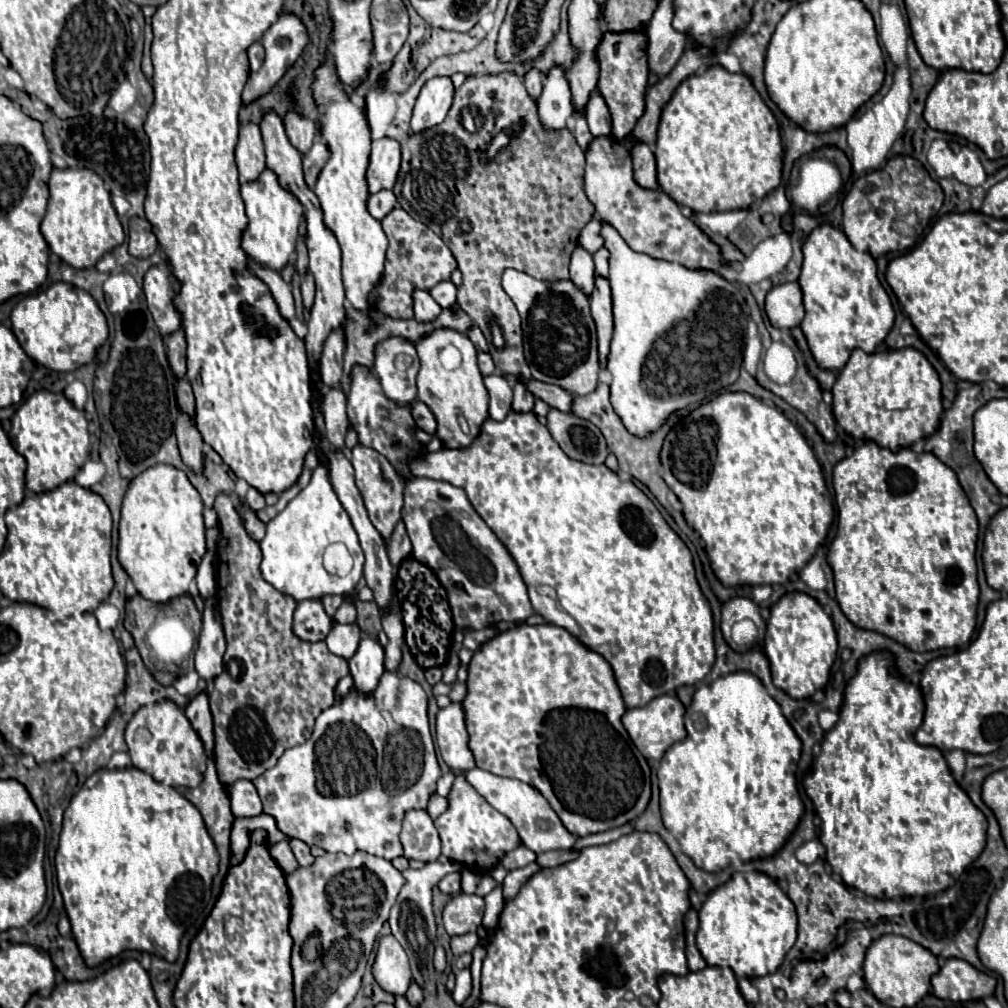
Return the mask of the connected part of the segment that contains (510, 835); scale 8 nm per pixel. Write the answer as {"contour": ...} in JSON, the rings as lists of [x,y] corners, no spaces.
{"contour":[[[462,773],[456,775],[456,781],[446,799],[448,809],[434,821],[434,825],[442,839],[442,855],[446,855],[450,861],[462,863],[472,871],[486,875],[500,863],[500,859],[508,851],[522,845],[522,839],[518,839],[518,831],[514,831],[514,825],[502,813],[490,807]]]}

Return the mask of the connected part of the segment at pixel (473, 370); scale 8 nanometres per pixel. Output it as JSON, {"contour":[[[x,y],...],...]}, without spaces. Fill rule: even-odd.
{"contour":[[[442,327],[434,329],[428,335],[416,341],[416,351],[420,357],[420,373],[418,373],[418,399],[430,407],[438,421],[436,435],[442,439],[444,447],[464,447],[466,441],[478,435],[480,425],[488,419],[488,391],[482,383],[482,373],[476,361],[476,347],[468,339],[468,335]],[[456,411],[462,411],[470,431],[464,433],[456,421]]]}

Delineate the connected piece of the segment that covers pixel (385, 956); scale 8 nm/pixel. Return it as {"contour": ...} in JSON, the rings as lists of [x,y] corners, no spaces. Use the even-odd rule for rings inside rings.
{"contour":[[[394,935],[380,937],[372,971],[384,991],[388,991],[392,995],[406,993],[412,973],[410,973],[410,965],[408,965],[408,955],[402,949],[402,945],[394,939]]]}

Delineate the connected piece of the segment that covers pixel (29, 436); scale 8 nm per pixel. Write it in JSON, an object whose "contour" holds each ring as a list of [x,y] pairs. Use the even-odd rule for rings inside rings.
{"contour":[[[46,389],[32,393],[14,413],[10,441],[28,463],[26,487],[34,493],[50,491],[74,479],[90,455],[90,433],[84,411],[76,409],[64,393],[50,393]]]}

